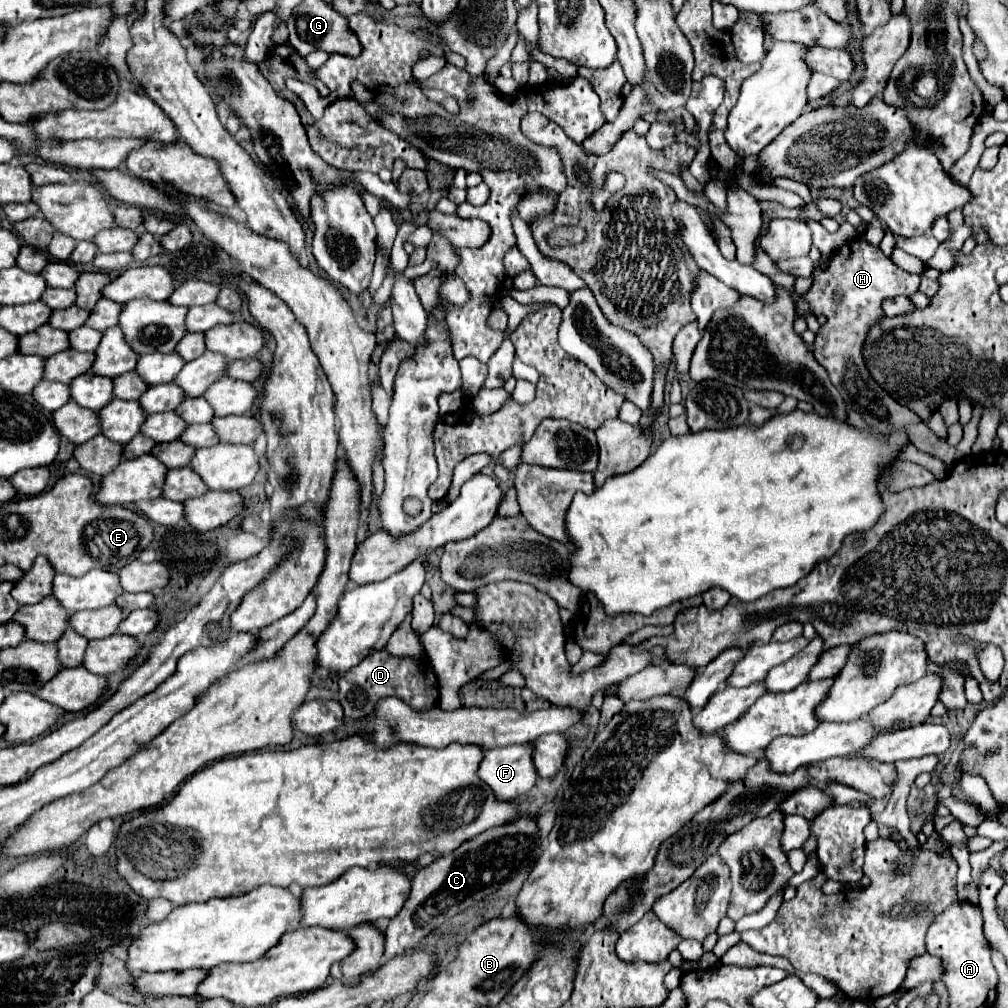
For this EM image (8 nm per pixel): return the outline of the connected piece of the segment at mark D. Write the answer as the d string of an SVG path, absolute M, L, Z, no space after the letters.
M378 650L368 654L360 664L352 666L352 670L344 672L338 680L340 684L340 704L344 708L346 718L360 718L360 714L368 714L372 704L376 704L384 696L404 698L404 702L416 706L436 706L438 704L438 676L434 674L430 660L426 654L418 658L410 656L392 656L388 650Z

